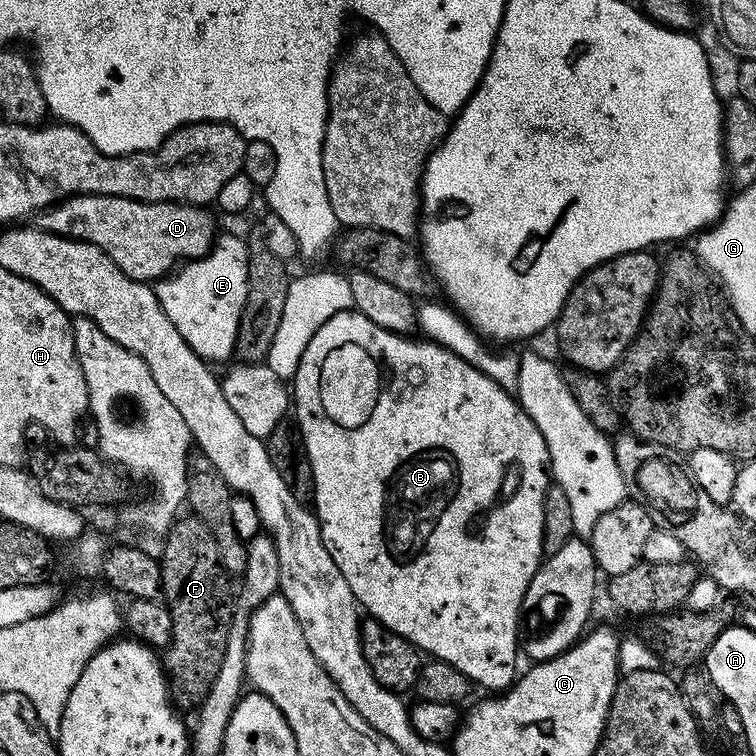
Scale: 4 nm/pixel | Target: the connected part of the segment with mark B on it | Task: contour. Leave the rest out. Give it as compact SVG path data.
M424 444L424 448L416 448L416 452L408 452L408 456L400 456L400 460L396 460L396 464L392 464L392 472L388 472L388 476L384 476L384 484L380 487L380 505L388 512L448 512L448 508L452 508L452 504L456 504L456 496L460 496L460 484L464 481L464 471L460 468L460 456L456 456L456 452L452 452L452 448L448 448L448 444Z

